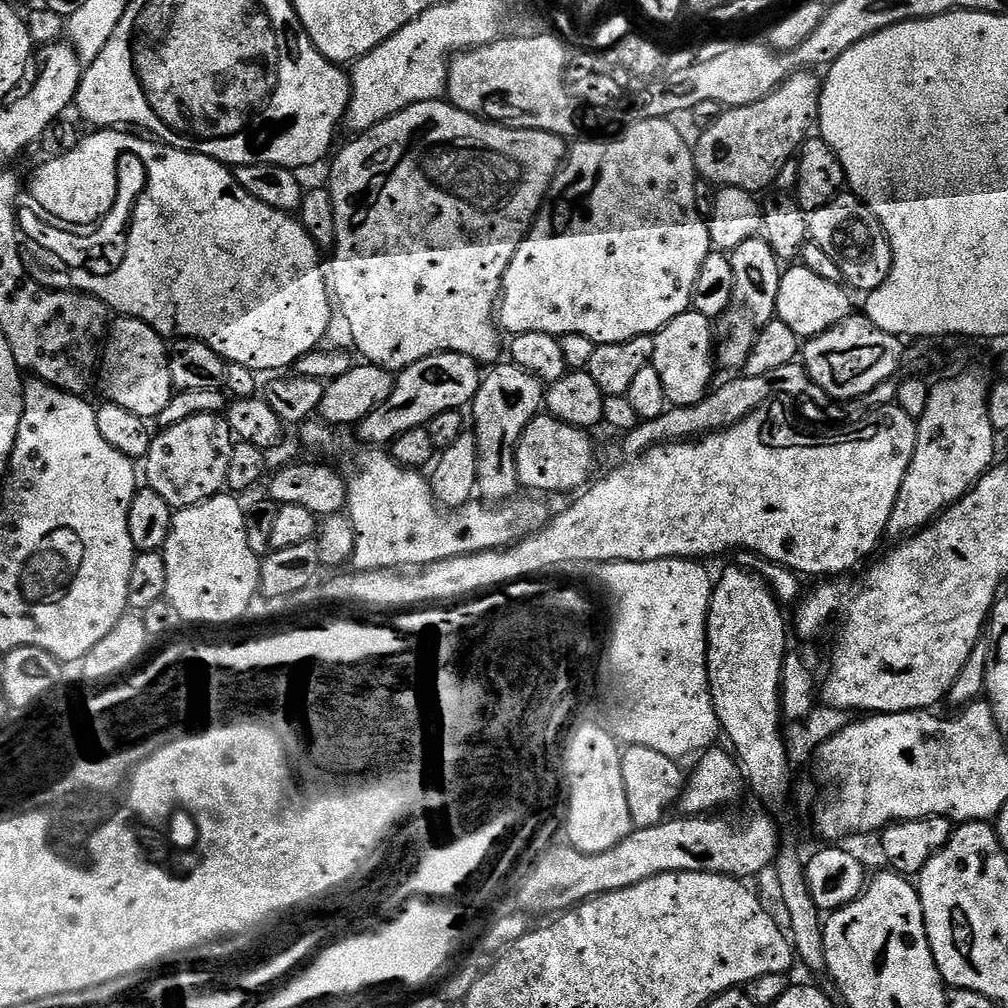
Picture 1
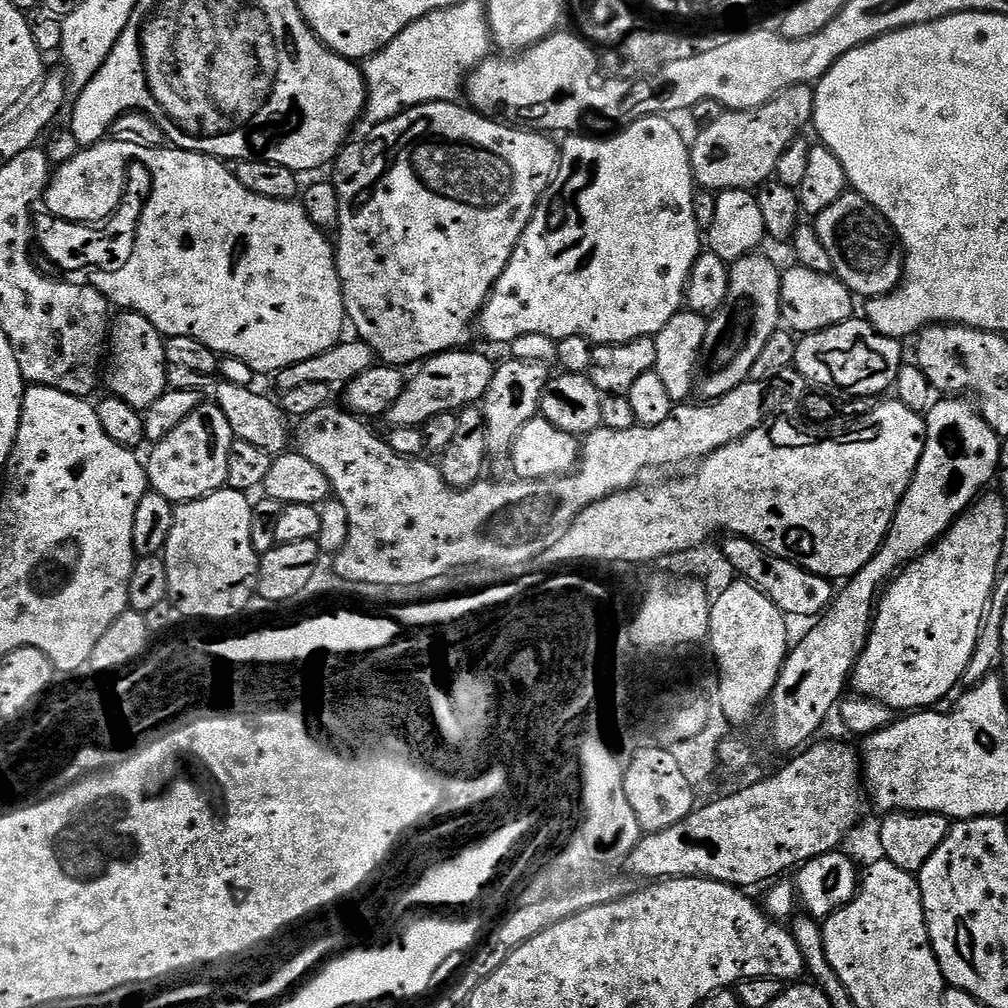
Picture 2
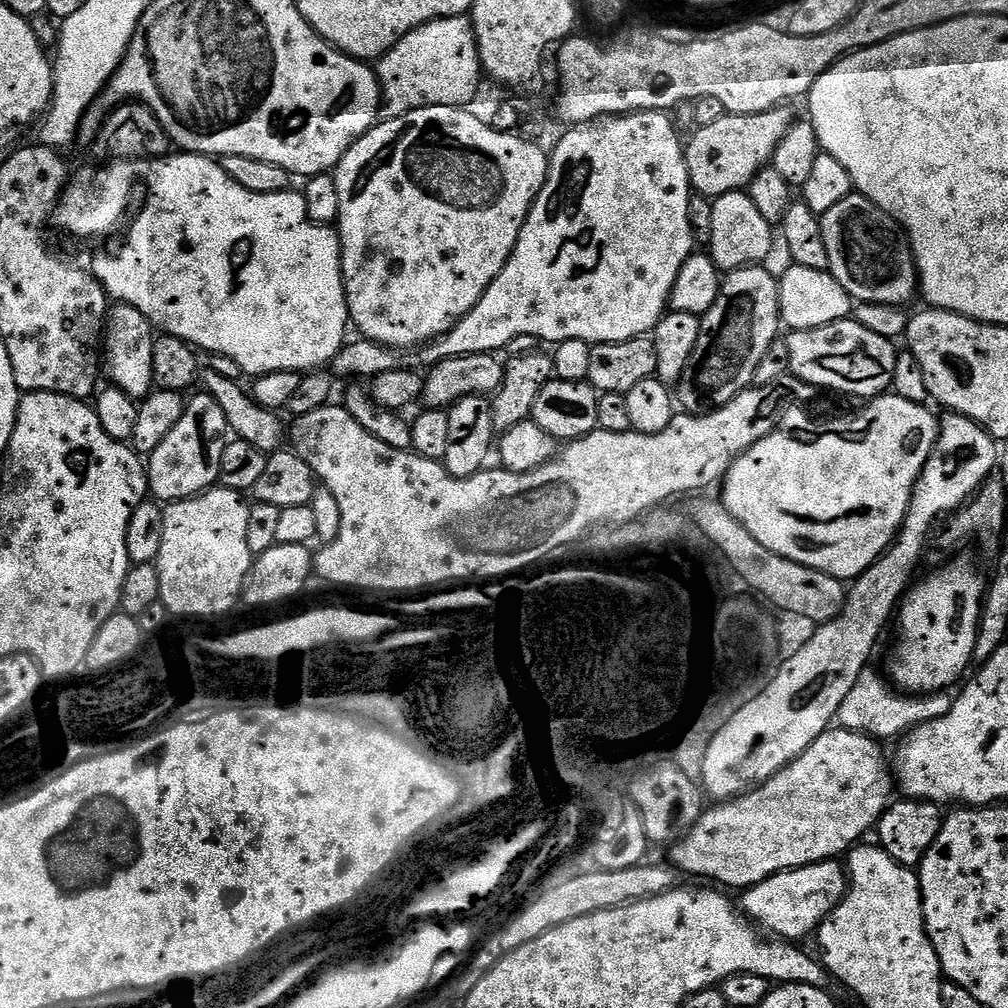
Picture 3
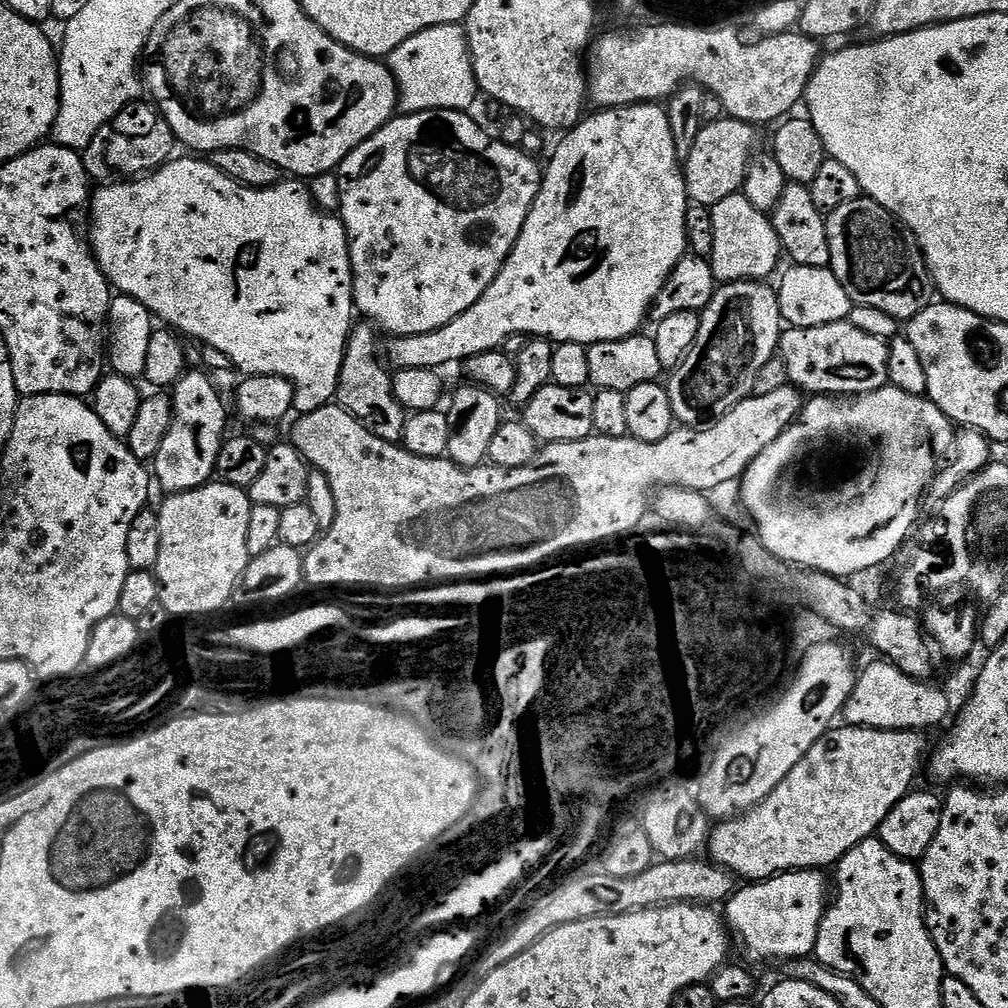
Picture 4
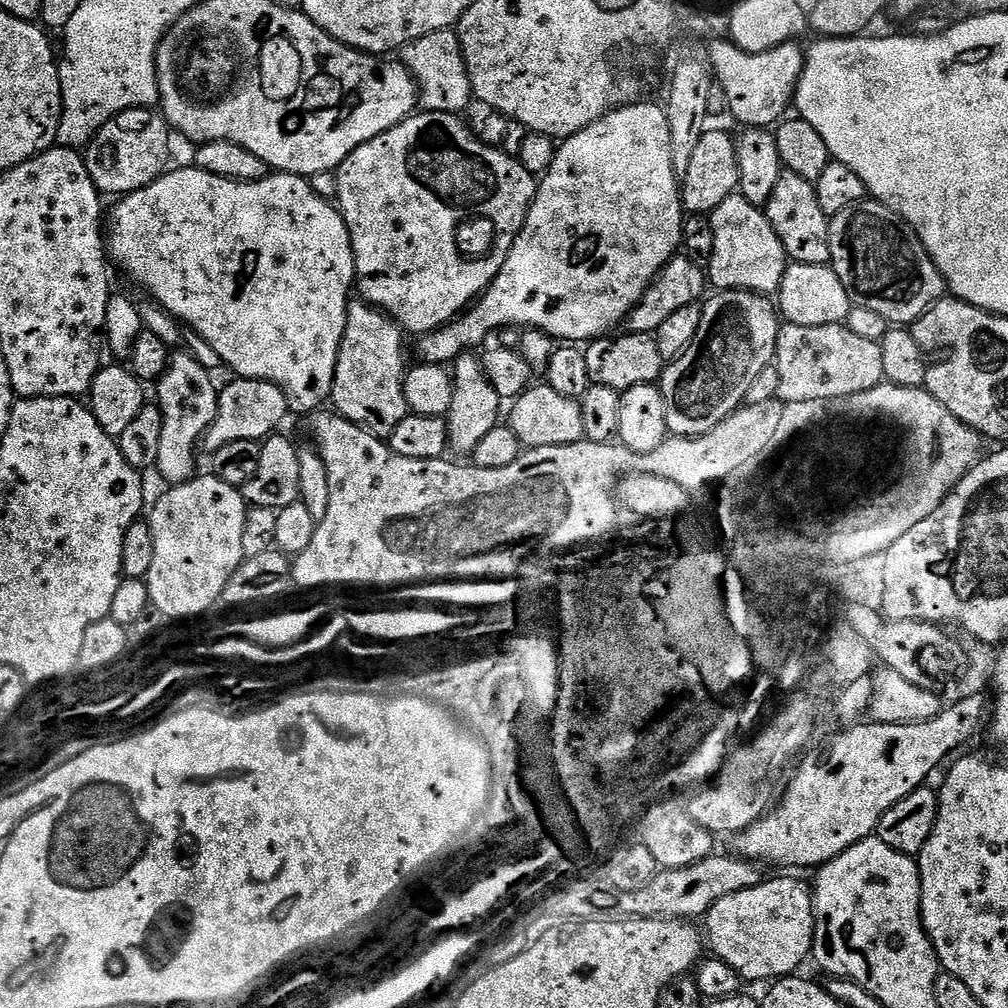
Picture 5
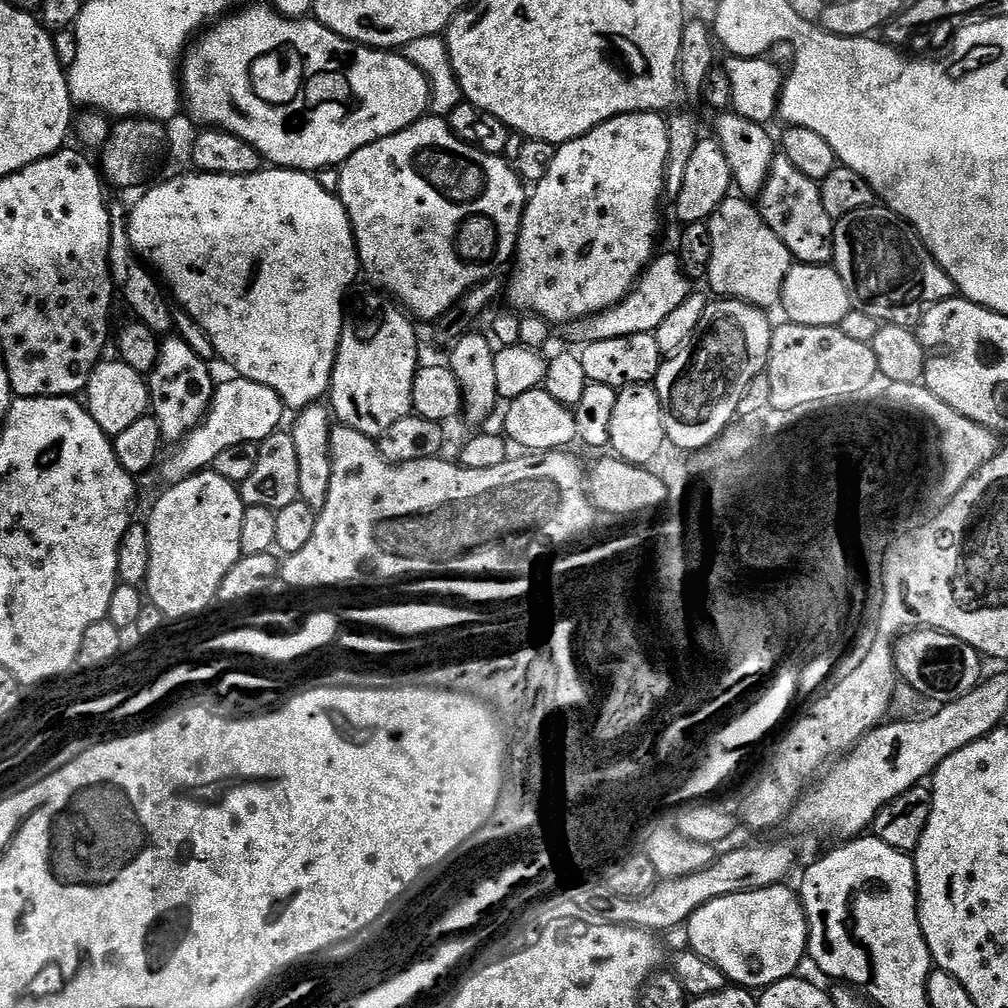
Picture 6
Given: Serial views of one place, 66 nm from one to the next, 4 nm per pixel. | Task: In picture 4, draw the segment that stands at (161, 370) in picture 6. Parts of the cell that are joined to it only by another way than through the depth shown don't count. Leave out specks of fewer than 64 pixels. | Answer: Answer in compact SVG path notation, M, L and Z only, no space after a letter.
M189 370L184 373L181 380L176 383L176 387L171 389L172 397L172 425L170 426L170 434L166 434L166 438L162 438L162 446L158 446L158 454L154 461L154 480L165 488L165 493L173 492L189 492L195 488L200 488L203 484L209 483L216 476L216 463L218 462L218 454L222 450L228 428L228 412L230 416L230 408L224 405L224 400L220 397L218 389L212 385L212 380L207 371L195 372Z

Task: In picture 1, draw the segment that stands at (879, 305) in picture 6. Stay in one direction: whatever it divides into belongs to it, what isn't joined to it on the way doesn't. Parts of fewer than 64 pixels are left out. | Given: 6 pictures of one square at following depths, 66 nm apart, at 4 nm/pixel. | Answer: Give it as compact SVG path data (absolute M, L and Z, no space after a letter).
M841 191L826 206L808 213L808 235L811 243L822 246L822 251L838 266L843 283L861 294L878 290L890 274L892 251L884 228L874 214L851 191Z

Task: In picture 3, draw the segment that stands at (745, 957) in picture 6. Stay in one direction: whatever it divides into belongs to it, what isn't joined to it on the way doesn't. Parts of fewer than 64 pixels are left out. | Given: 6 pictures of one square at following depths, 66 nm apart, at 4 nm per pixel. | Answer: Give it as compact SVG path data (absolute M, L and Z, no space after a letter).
M839 859L823 860L810 866L779 872L777 876L766 878L761 884L747 889L743 893L742 911L753 925L759 926L765 933L785 942L804 942L800 940L819 929L824 919L844 899L849 887L845 865Z

